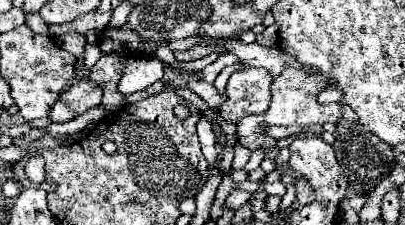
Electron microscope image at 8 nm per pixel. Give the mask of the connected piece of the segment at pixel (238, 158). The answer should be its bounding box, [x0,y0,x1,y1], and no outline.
[233,141,249,169]

